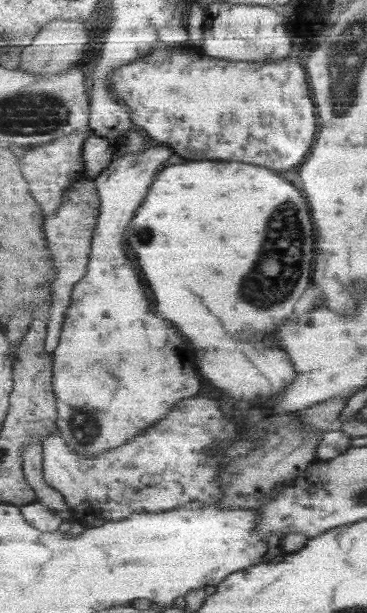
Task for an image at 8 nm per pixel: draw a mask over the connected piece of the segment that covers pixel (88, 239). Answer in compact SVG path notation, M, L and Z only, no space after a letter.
M79 179L64 194L61 208L51 216L46 216L45 230L51 246L51 252L55 260L55 282L52 288L52 305L50 308L50 320L48 323L48 335L46 338L46 349L53 354L59 346L61 336L61 324L65 318L65 312L72 303L72 296L75 285L83 278L88 271L92 251L92 238L100 215L102 200L98 195L96 181L94 179Z

